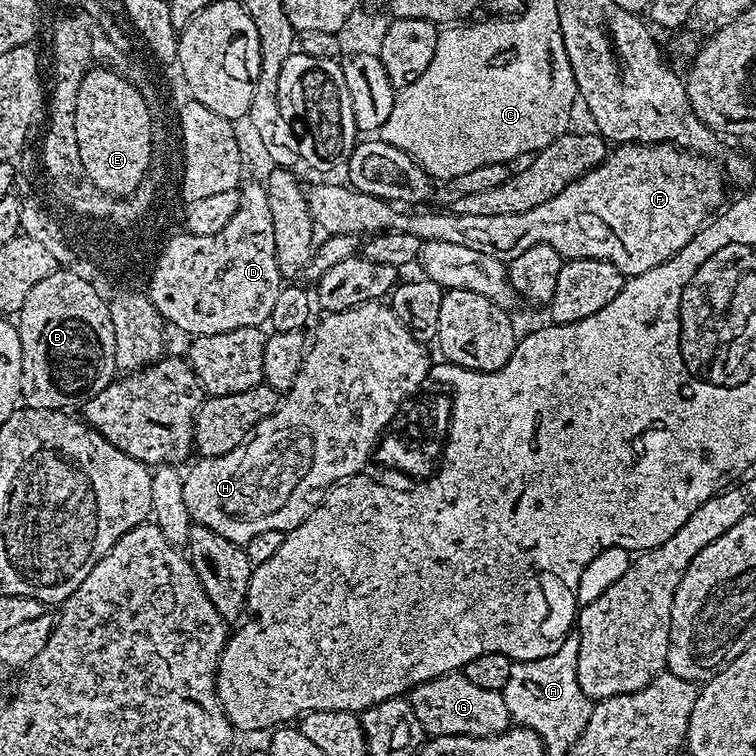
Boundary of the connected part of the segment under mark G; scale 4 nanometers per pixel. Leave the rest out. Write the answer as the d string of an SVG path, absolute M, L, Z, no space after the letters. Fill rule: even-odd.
M460 670L447 672L444 676L417 683L411 689L410 700L421 713L424 712L441 728L441 733L452 738L491 738L503 736L514 724L512 709L504 700L503 691L482 686L478 679Z

